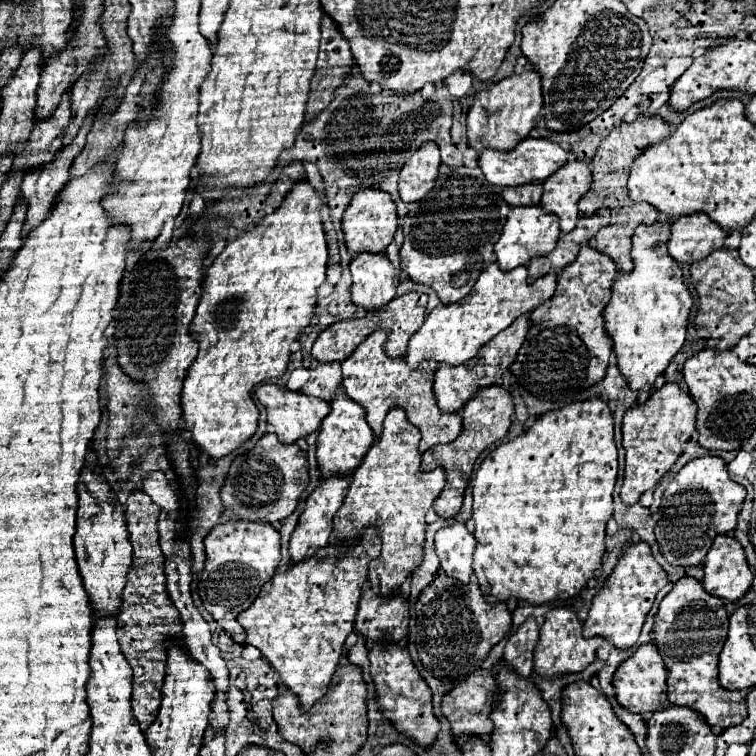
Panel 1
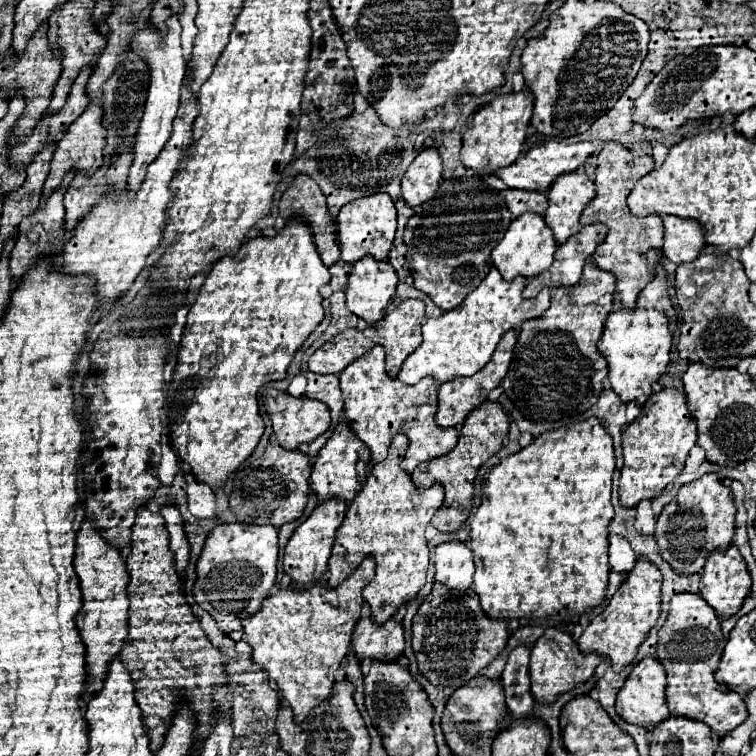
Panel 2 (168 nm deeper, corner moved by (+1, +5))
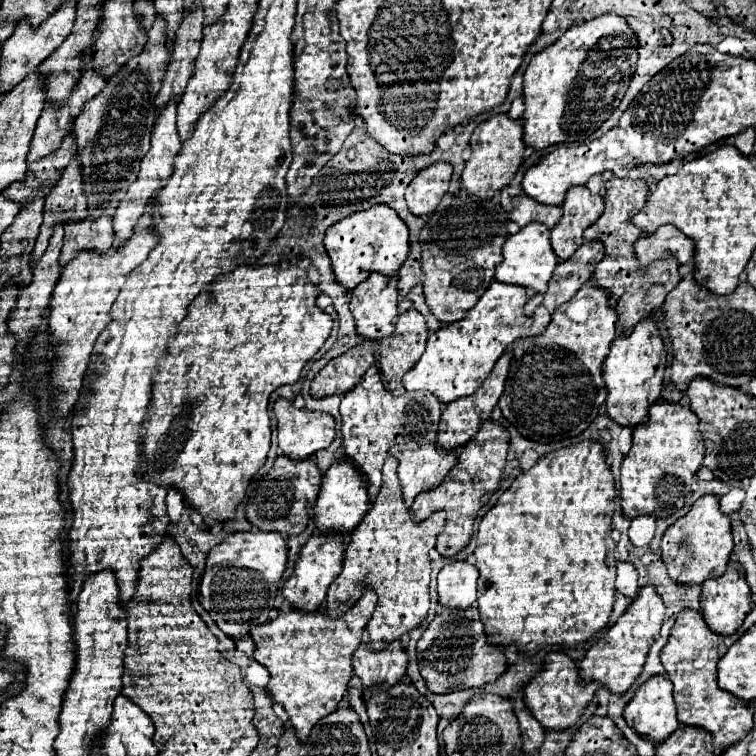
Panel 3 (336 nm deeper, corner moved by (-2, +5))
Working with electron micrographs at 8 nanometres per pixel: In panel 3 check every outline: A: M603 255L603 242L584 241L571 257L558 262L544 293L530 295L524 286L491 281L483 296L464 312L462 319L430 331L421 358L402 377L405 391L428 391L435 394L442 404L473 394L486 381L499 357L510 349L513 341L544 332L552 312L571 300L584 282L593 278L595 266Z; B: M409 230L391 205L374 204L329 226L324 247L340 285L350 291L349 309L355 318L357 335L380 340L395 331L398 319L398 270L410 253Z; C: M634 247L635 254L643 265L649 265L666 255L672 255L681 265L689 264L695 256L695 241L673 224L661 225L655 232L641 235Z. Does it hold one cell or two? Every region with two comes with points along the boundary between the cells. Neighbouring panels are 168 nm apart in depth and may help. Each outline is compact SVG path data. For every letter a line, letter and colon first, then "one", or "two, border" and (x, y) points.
A: two, border (530, 295), (523, 304), (523, 312), (526, 315), (530, 315), (540, 304), (551, 313)
B: two, border (396, 274), (386, 275), (379, 271), (372, 271), (350, 291)
C: one

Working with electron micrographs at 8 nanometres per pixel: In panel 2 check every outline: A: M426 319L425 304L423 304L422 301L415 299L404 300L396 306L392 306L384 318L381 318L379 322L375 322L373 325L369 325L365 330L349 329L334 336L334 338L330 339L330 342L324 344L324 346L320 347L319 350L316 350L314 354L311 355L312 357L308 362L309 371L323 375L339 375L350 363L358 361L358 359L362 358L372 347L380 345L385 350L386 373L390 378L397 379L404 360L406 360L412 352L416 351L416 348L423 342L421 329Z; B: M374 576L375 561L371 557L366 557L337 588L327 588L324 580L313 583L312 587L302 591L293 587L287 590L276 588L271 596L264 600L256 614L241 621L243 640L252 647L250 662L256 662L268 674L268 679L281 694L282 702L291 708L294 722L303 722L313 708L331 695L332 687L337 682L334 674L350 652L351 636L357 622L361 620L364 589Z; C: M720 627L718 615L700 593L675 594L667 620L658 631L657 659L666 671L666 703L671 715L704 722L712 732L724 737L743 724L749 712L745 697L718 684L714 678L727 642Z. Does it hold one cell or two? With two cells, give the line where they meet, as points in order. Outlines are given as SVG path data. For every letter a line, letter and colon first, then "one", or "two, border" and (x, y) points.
A: one
B: one
C: one

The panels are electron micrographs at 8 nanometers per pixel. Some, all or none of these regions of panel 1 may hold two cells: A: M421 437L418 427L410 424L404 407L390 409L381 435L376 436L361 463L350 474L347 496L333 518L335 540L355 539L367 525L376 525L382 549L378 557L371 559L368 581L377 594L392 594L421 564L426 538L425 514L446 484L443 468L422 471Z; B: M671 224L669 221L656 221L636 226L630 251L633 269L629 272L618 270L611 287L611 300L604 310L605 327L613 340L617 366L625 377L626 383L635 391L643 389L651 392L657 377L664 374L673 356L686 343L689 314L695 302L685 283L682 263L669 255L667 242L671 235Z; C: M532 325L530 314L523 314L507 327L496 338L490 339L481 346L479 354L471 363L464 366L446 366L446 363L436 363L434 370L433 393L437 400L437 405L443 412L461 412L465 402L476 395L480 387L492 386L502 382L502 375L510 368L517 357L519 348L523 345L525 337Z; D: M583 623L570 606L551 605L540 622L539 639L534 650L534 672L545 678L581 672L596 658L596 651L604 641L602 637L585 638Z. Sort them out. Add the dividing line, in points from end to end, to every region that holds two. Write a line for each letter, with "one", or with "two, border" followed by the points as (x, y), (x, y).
A: one
B: one
C: one
D: one

